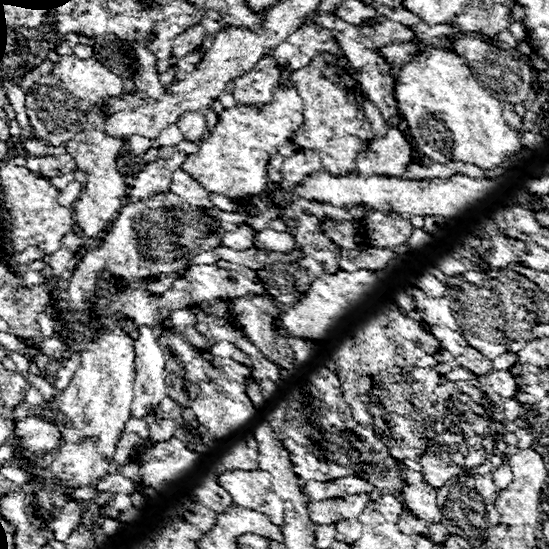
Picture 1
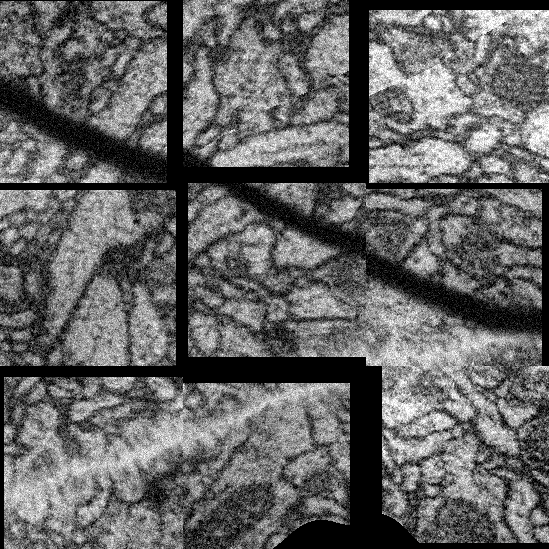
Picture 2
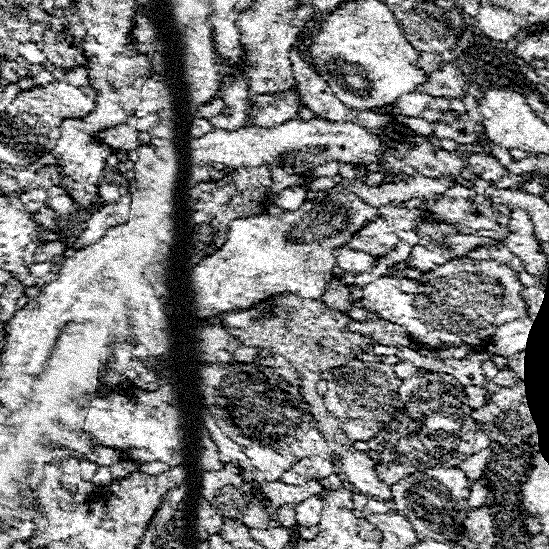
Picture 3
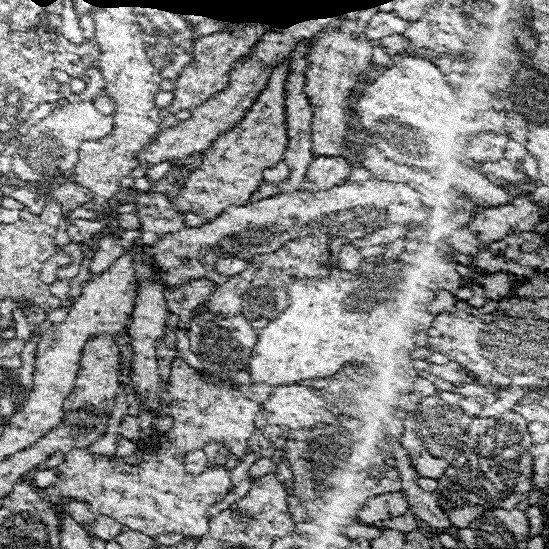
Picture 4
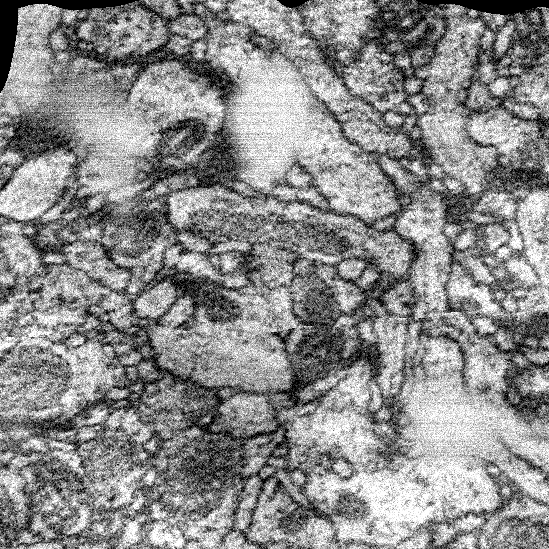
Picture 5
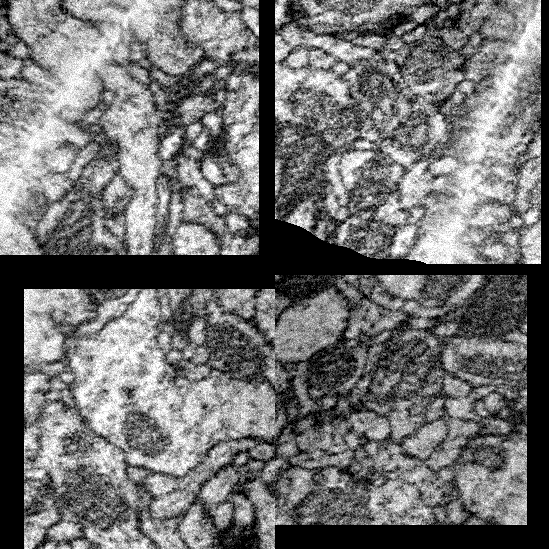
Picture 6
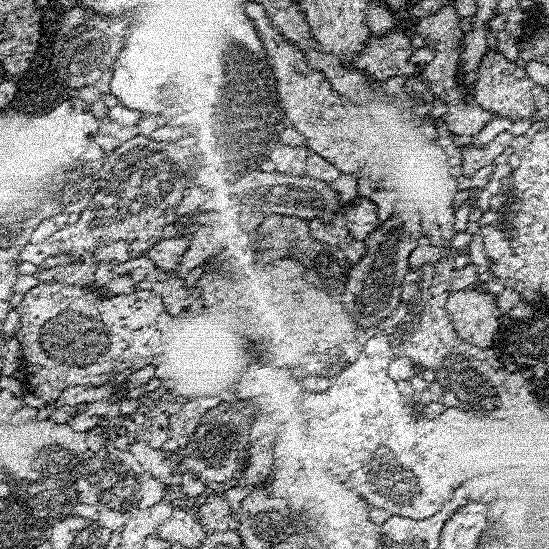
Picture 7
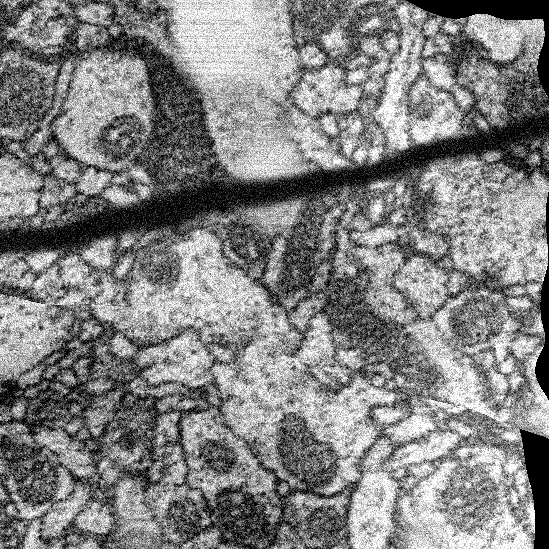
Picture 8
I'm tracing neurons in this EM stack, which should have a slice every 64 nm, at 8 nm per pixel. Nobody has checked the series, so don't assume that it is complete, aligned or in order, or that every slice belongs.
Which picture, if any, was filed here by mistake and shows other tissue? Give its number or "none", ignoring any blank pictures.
none

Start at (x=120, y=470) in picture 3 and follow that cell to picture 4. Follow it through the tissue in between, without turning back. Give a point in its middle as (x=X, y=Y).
(x=135, y=543)

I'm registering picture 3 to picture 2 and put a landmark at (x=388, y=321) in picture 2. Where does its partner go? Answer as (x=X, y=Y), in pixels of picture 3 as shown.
(x=308, y=356)

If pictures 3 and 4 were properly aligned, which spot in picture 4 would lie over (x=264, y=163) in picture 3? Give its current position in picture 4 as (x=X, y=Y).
(x=321, y=227)

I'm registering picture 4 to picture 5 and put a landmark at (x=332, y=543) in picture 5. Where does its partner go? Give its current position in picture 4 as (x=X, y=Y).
(x=207, y=535)

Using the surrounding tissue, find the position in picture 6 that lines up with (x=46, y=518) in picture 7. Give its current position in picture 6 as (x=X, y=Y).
(x=336, y=152)

